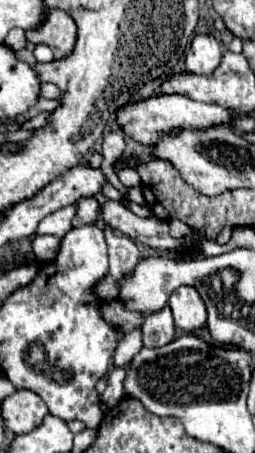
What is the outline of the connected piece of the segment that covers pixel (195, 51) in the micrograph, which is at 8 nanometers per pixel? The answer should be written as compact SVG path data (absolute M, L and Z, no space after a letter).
M212 33L196 35L186 55L186 71L198 75L210 75L220 65L220 59L222 59L220 41Z

